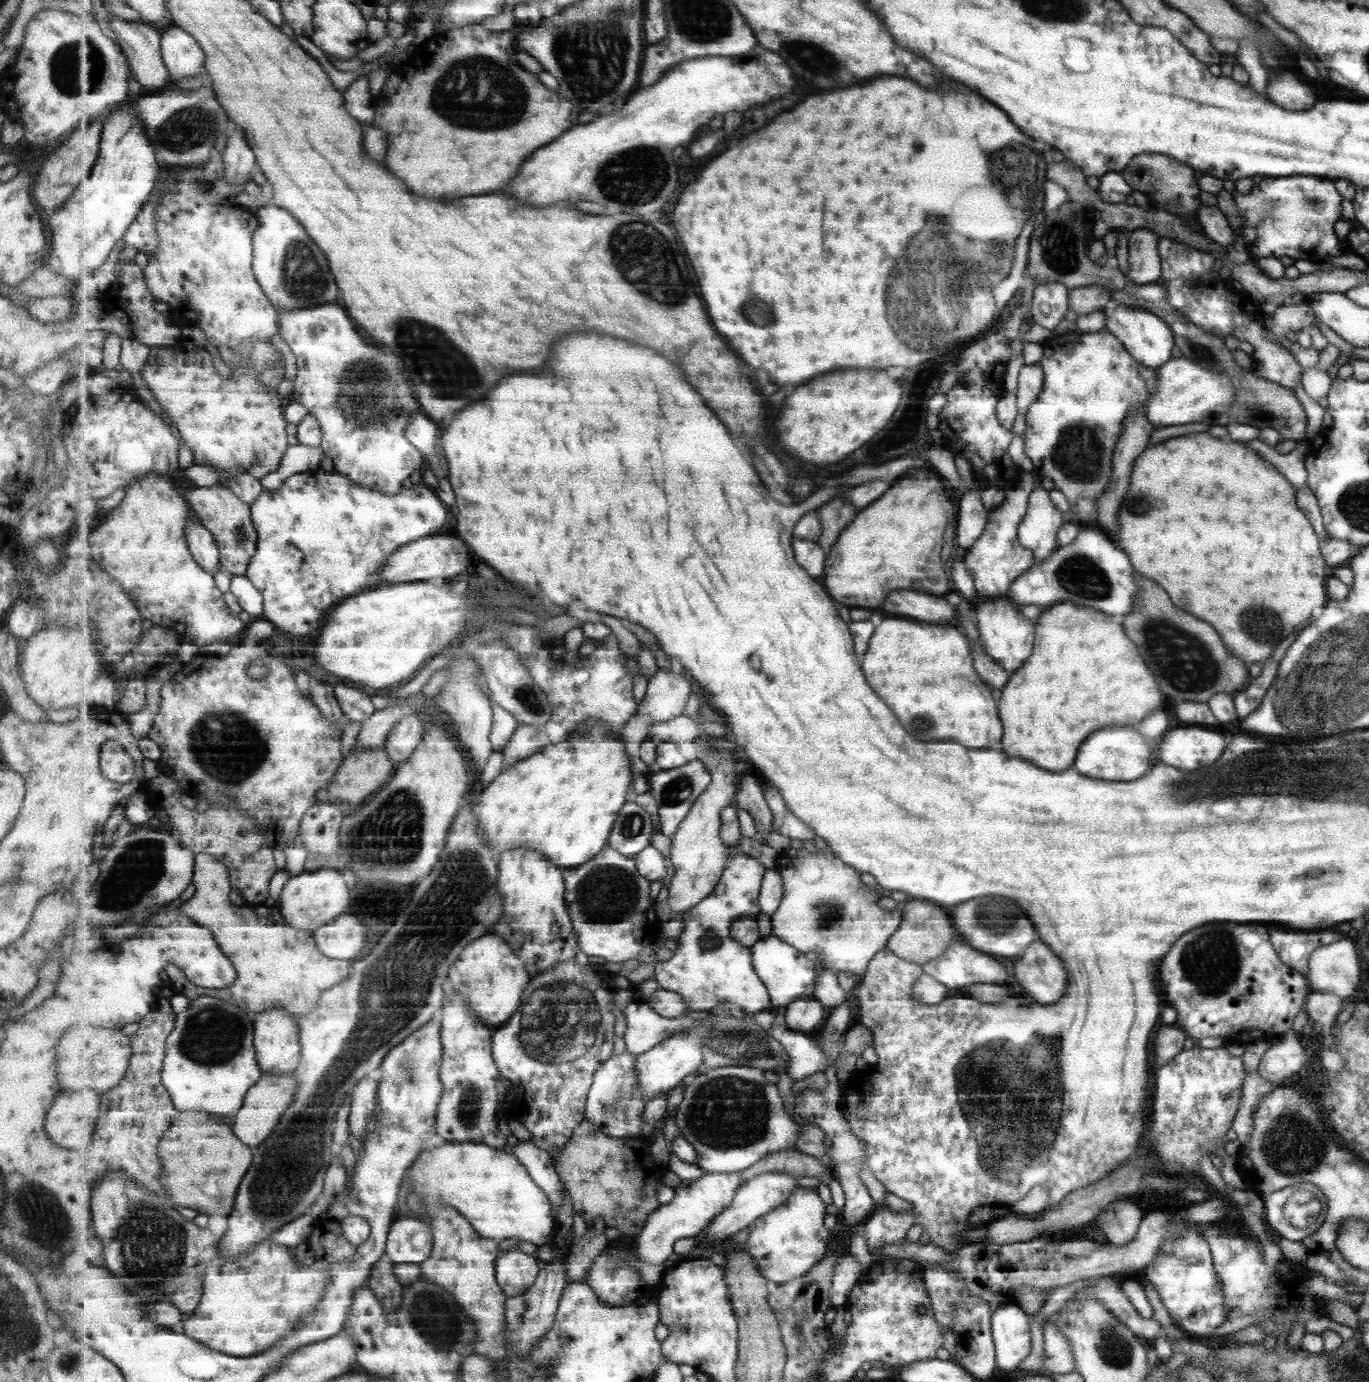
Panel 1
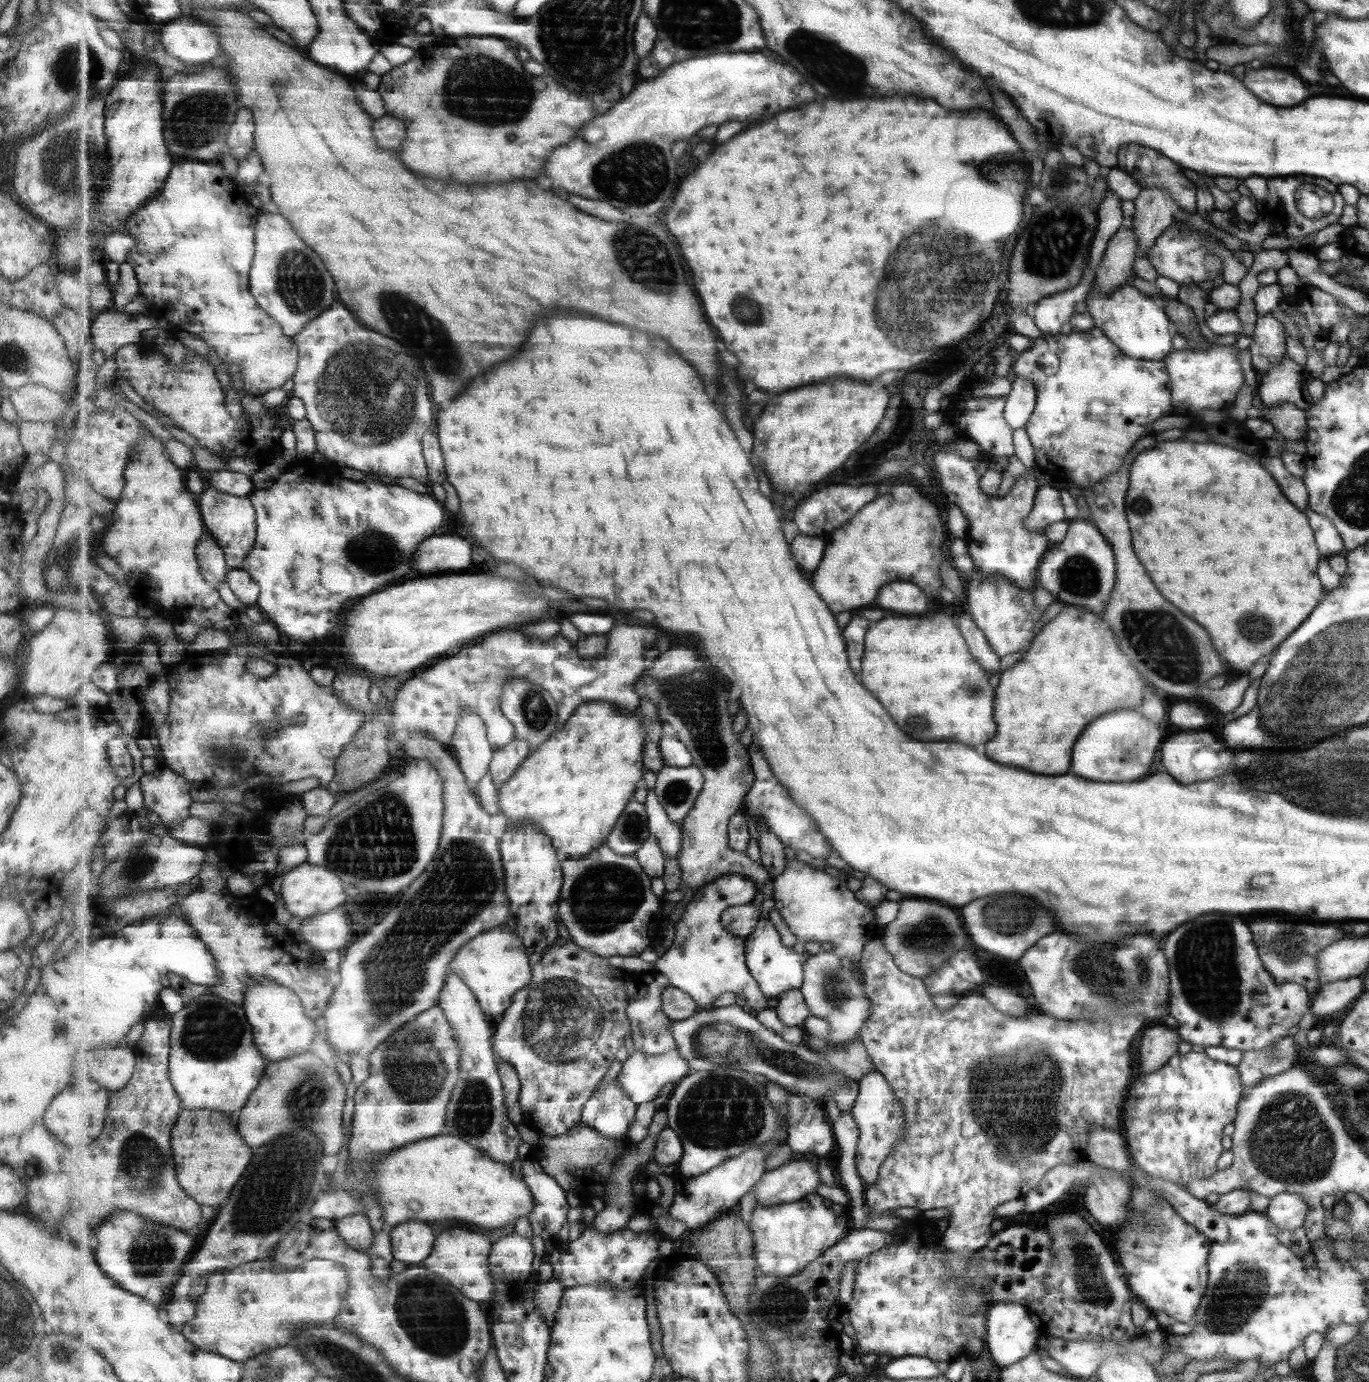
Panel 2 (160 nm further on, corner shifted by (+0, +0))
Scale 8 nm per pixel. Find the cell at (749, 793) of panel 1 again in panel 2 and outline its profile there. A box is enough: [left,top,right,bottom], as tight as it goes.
[756,819,789,879]

